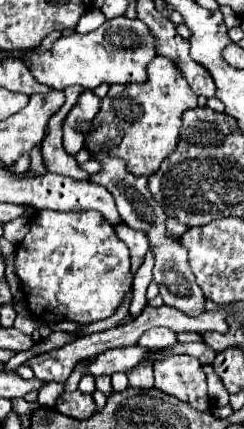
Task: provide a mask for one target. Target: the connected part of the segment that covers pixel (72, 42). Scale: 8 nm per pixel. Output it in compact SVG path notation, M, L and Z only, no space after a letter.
M114 18L106 20L98 30L88 34L70 34L58 38L50 50L42 54L32 54L24 60L30 74L48 88L64 90L68 86L80 84L88 90L94 90L100 84L128 84L128 82L144 82L146 66L156 56L154 38L148 32L146 24L140 20Z

